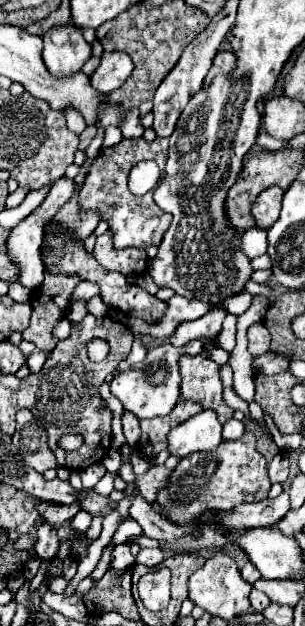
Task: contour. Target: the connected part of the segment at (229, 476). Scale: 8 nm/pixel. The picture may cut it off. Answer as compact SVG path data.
M252 431L236 441L222 441L214 451L192 453L182 459L170 477L170 485L160 491L158 511L178 525L196 523L206 511L228 511L240 503L262 501L268 497L272 483L268 479L266 459L256 451L256 437Z

